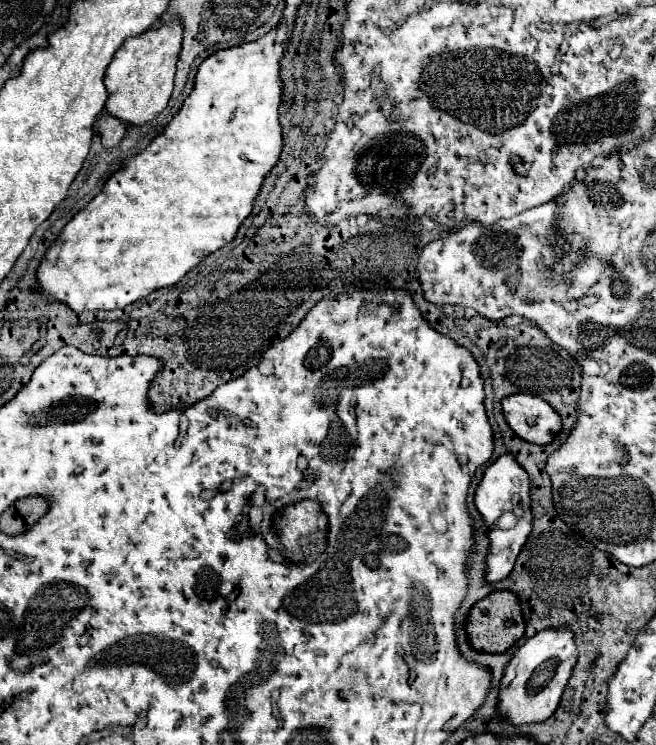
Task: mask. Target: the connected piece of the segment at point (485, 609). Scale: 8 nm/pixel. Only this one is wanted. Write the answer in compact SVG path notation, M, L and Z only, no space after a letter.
M495 590L487 598L477 602L467 618L467 634L473 648L477 650L487 650L493 654L507 652L525 634L525 616L517 594L513 594L511 590Z

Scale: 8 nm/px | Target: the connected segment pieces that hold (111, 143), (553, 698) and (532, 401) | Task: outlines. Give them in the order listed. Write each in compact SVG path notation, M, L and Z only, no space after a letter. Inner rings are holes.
M103 112L101 120L99 120L99 134L101 134L101 144L111 150L111 148L117 148L125 136L125 124L121 124L121 120L109 116Z
M569 626L545 628L537 632L533 638L527 638L525 644L511 658L509 666L505 668L499 692L499 712L513 724L547 720L557 710L561 694L573 674L575 664L577 664L577 644L575 634Z
M513 394L501 406L513 432L527 442L549 444L561 432L561 414L539 396Z

